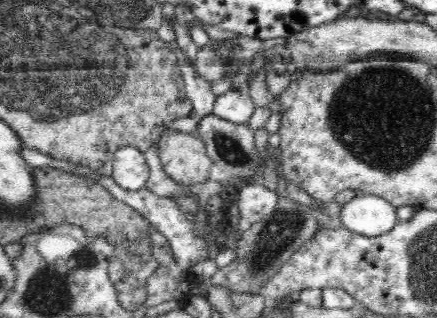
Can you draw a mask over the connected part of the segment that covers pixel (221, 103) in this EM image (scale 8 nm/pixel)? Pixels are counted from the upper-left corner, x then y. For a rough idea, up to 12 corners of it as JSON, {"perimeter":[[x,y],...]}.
{"perimeter":[[248,90],[217,97],[212,115],[248,124],[255,109]]}

